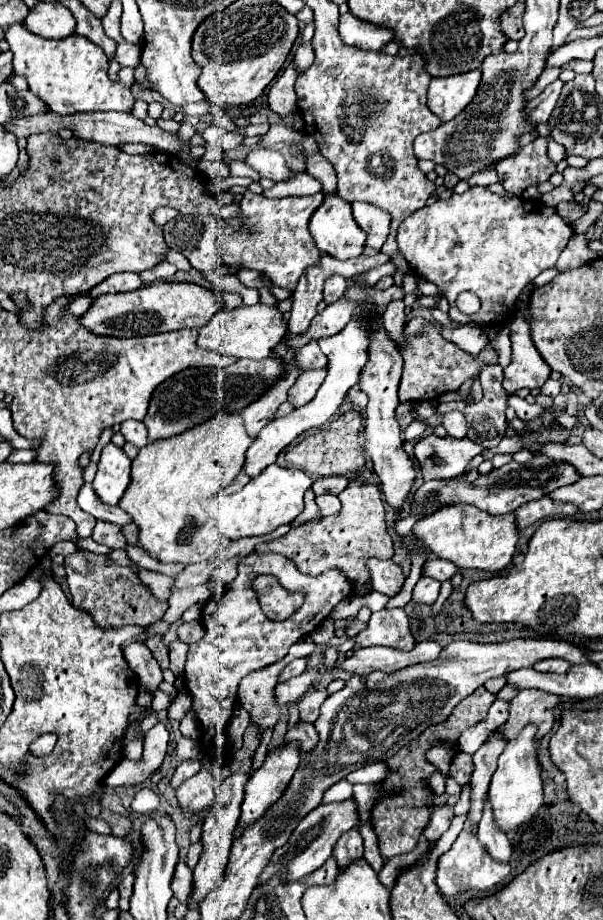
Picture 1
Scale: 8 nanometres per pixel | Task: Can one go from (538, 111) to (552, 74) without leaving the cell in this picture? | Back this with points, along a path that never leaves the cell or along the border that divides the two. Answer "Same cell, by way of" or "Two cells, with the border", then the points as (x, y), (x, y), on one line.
Two cells, with the border (530, 101), (541, 95), (553, 81), (559, 80)

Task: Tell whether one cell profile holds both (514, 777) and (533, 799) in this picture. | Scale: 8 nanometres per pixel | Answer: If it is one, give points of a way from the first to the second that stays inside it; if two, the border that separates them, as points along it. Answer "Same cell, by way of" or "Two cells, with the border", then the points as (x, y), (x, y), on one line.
Same cell, by way of (524, 787)

